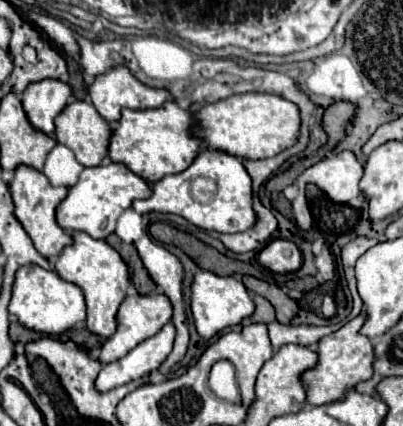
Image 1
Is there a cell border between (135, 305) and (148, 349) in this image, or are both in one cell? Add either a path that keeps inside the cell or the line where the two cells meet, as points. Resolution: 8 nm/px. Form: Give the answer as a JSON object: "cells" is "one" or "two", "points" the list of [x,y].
{"cells":"two","points":[[103,364],[108,364],[122,358],[127,352],[130,352],[135,346],[143,342],[143,340],[155,336],[165,324],[171,321]]}

